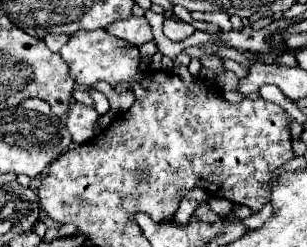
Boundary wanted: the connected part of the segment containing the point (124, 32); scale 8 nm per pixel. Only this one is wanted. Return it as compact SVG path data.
M130 16L122 22L112 22L108 28L106 28L108 34L124 40L124 42L132 42L132 46L140 46L144 42L150 42L152 40L152 32L150 32L150 24L148 20L142 16Z

